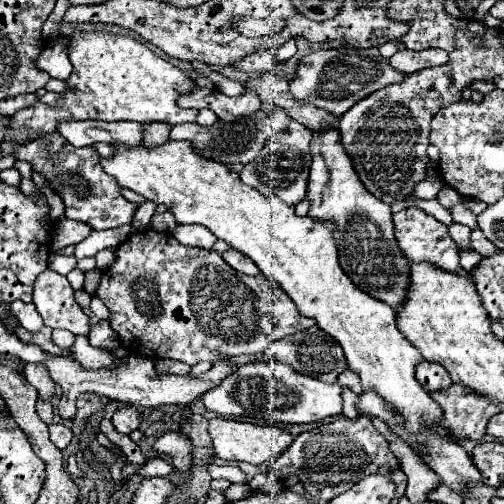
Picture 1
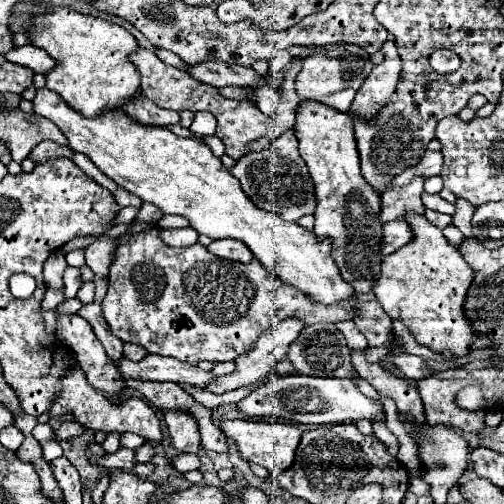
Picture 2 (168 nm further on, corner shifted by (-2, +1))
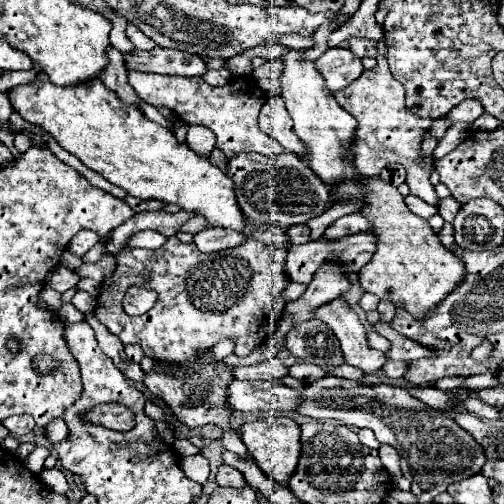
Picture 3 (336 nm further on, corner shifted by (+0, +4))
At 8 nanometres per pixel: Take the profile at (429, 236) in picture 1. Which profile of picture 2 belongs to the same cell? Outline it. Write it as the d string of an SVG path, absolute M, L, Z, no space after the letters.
M396 219L382 225L382 255L390 255L392 251L398 251L406 243L412 241L412 229L404 219Z

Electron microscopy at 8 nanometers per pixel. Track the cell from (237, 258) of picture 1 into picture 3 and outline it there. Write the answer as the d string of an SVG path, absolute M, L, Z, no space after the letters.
M206 228L194 236L194 244L200 252L220 252L228 248L236 248L246 242L246 236L240 232L232 232L226 228Z

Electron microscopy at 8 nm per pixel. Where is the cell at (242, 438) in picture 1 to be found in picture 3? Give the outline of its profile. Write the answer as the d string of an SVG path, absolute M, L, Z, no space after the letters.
M266 418L266 420L254 420L244 422L240 426L240 438L246 444L248 452L256 460L256 464L278 484L286 484L292 476L292 470L298 464L300 456L300 426L290 418Z

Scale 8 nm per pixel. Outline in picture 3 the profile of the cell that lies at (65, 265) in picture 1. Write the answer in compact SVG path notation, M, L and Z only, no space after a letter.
M80 230L80 232L70 240L68 252L82 258L94 244L98 244L98 240L100 240L100 236L98 236L96 232L92 232L92 230Z

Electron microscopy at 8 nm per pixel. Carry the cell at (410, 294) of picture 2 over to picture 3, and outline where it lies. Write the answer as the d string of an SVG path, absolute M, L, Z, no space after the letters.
M372 176L368 180L358 180L356 184L340 184L332 190L334 200L348 198L364 198L366 206L362 212L372 220L372 230L378 236L378 248L374 258L358 272L360 284L366 292L376 294L380 300L390 300L396 308L404 308L418 322L428 318L428 312L436 308L462 280L464 280L464 264L448 252L438 234L430 228L430 224L412 214L404 204L404 196L380 176Z

